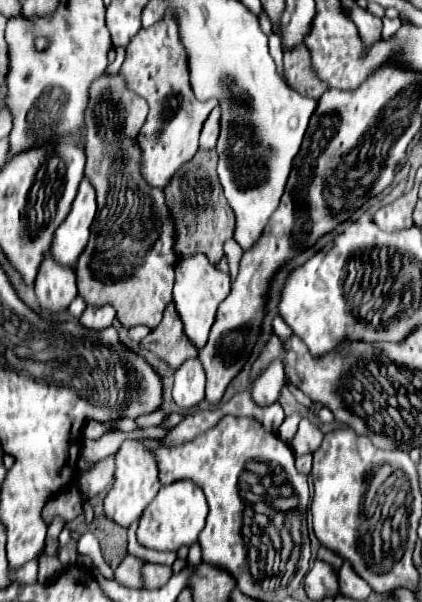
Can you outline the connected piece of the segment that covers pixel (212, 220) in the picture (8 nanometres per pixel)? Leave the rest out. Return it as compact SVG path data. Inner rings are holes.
M199 149L197 155L175 173L171 179L171 187L165 189L165 203L175 221L175 253L177 257L191 257L195 253L207 255L211 265L217 265L223 259L223 245L235 233L235 213L227 205L223 195L223 187L215 173L217 153ZM215 159L215 161L213 161Z

